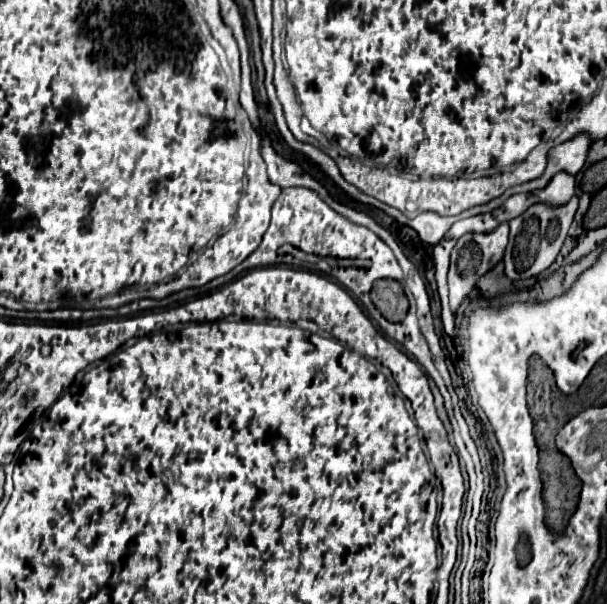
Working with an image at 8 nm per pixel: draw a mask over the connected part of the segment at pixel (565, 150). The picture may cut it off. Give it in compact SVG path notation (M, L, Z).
M578 135L578 139L570 139L570 143L562 143L554 149L550 149L548 167L546 167L544 175L540 179L530 181L530 183L510 187L508 191L514 191L514 195L516 195L516 193L532 193L536 189L544 189L558 171L566 171L570 175L576 175L586 161L588 147L590 147L590 139L586 139L586 135Z

